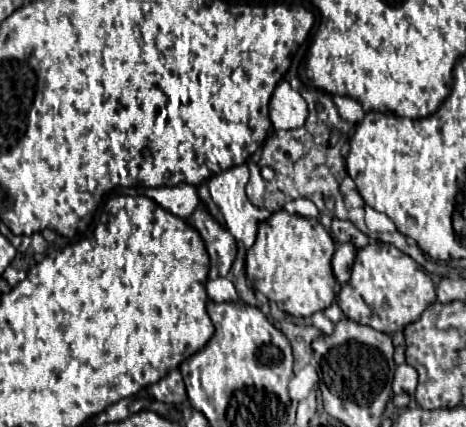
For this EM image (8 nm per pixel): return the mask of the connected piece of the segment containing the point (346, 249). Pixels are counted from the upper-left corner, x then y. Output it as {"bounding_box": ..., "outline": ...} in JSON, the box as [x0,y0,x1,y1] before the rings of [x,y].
{"bounding_box":[333,242,357,284],"outline":[[[351,242],[341,244],[341,248],[337,248],[333,256],[333,274],[339,284],[345,284],[349,280],[351,268],[355,264],[355,256],[357,256],[357,248]]]}

